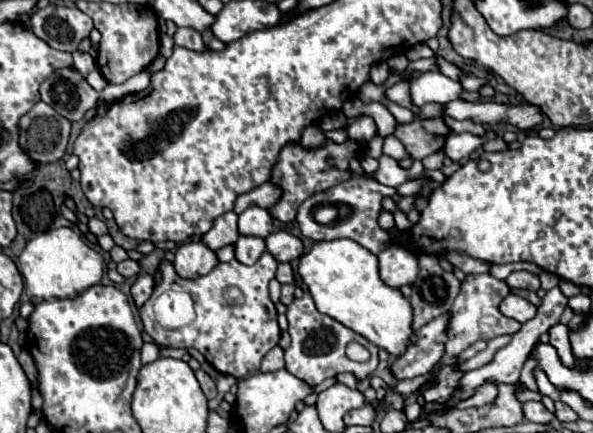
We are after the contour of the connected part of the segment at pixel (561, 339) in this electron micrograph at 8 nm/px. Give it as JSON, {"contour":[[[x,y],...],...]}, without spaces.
{"contour":[[[563,324],[553,326],[553,328],[549,330],[549,344],[557,350],[559,360],[561,360],[563,366],[575,368],[575,358],[573,358],[573,354],[571,354],[571,346],[569,346],[567,334],[569,334],[569,328],[567,328],[567,326],[563,326]]]}

